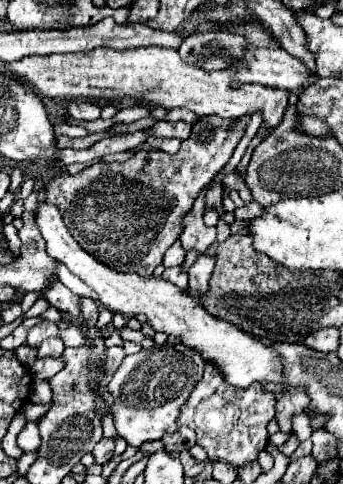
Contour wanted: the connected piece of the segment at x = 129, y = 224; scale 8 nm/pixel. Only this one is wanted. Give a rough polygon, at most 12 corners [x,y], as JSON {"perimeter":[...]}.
{"perimeter":[[249,119],[175,155],[59,175],[45,201],[101,263],[151,277]]}

